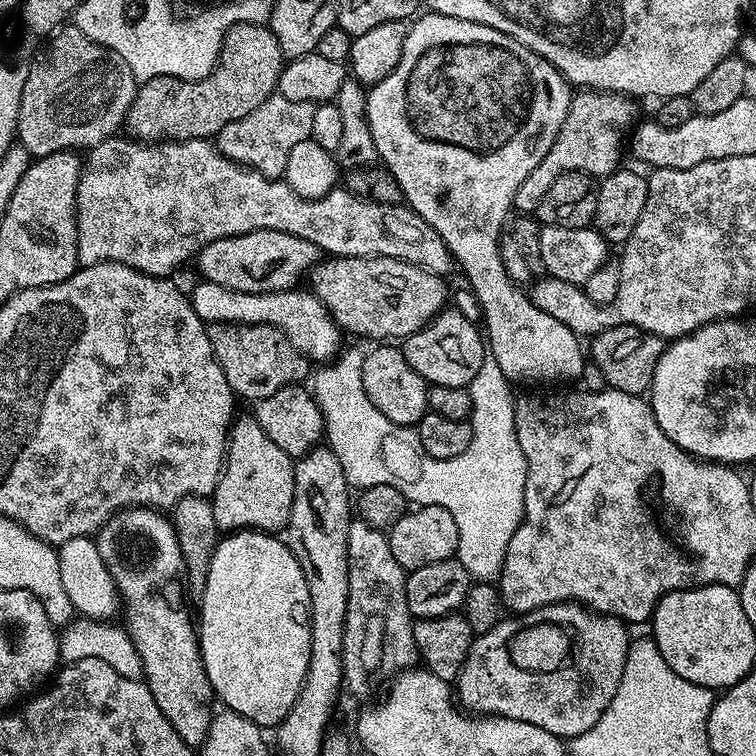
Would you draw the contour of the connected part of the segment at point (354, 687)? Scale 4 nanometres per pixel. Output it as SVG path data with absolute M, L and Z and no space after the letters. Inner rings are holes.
M359 518L353 519L350 526L350 534L346 538L346 550L348 551L348 613L346 614L346 626L344 627L344 682L343 687L352 696L357 696L358 699L364 700L367 696L372 696L376 692L376 687L379 686L380 680L385 682L391 681L393 678L400 675L402 672L407 672L413 667L412 663L417 663L418 653L416 650L416 643L414 642L414 630L412 625L414 617L410 614L410 610L406 606L406 586L404 585L404 578L406 570L394 558L394 554L390 551L390 542L387 535L379 528L371 528L365 520Z

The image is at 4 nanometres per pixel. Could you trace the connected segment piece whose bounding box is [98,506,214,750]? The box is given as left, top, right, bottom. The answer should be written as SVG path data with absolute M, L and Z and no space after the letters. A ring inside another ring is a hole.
M153 507L125 508L100 529L98 543L100 556L120 592L123 611L128 611L126 631L142 658L142 679L178 738L193 750L199 749L214 715L214 693L200 659L193 613L191 616L180 608L186 597L186 581L182 550L172 521Z

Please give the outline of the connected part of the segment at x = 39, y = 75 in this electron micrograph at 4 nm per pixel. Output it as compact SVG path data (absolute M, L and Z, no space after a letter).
M75 26L69 27L69 32L64 31L57 31L45 43L49 44L45 48L43 45L35 53L34 59L27 65L24 73L16 134L19 147L28 151L29 157L32 158L49 156L55 152L81 150L80 148L91 150L95 144L102 143L109 136L117 135L136 97L138 82L134 74L130 74L130 66L126 66L126 62L122 62L118 54L86 38L86 34L82 34Z

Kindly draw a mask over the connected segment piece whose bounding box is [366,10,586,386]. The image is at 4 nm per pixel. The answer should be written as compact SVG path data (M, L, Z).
M431 10L425 11L423 14L417 15L411 21L406 34L406 46L402 46L402 58L398 62L398 66L394 66L390 75L382 78L382 82L371 85L366 92L368 98L366 118L370 124L370 134L374 134L374 146L378 146L379 163L397 180L397 184L401 188L403 203L417 212L426 222L430 222L430 226L434 226L434 230L438 230L438 238L442 238L442 242L446 242L453 261L458 268L464 271L464 276L468 279L467 287L477 296L480 303L487 351L490 353L491 360L498 362L498 370L502 370L504 377L516 386L519 384L552 386L555 385L552 384L555 380L579 381L586 363L585 349L584 352L580 349L581 337L571 332L566 326L562 326L562 322L558 322L558 318L546 314L546 310L534 306L531 295L521 285L511 280L510 274L503 266L500 253L502 239L500 231L503 228L505 231L506 221L509 219L508 212L513 211L514 194L518 194L518 186L522 186L522 182L526 182L530 170L534 170L534 166L538 166L538 162L542 162L542 158L546 158L550 146L554 146L554 138L558 138L558 130L562 130L562 122L566 122L566 114L572 105L573 89L564 79L563 74L550 62L546 62L546 58L542 58L538 54L534 54L534 50L522 46L522 42L510 38L510 34L502 34L502 30L494 30L490 26L482 26L478 22L466 22L462 18L450 18L446 14L438 14Z

